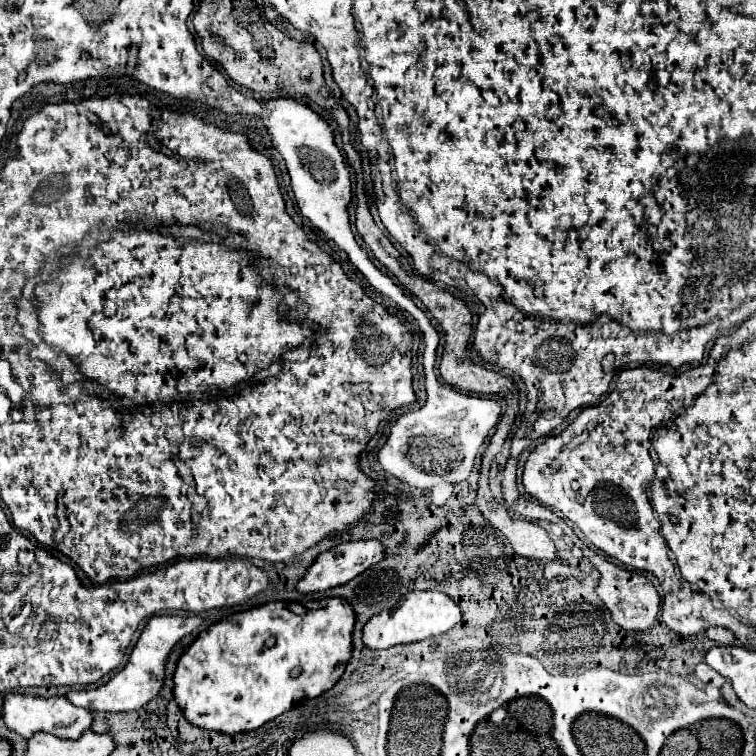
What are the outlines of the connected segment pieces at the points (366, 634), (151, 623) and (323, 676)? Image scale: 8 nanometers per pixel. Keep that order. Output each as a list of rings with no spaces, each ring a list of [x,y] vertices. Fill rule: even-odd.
[[[413,591],[401,599],[397,609],[373,615],[367,621],[367,625],[363,627],[363,643],[369,649],[389,649],[401,643],[423,641],[427,637],[435,637],[449,631],[461,621],[461,617],[463,613],[459,605],[449,595],[441,591]]]
[[[169,615],[151,617],[139,635],[139,641],[137,641],[135,649],[131,651],[127,665],[109,683],[105,683],[101,687],[93,687],[93,689],[71,691],[71,693],[67,693],[67,699],[73,705],[85,707],[91,711],[119,713],[119,711],[133,711],[133,709],[143,707],[145,703],[155,699],[155,695],[159,695],[159,691],[163,689],[165,665],[167,665],[167,659],[169,659],[169,653],[173,651],[173,647],[183,637],[187,637],[193,629],[197,629],[201,623],[203,623],[203,617],[197,617],[197,615],[191,615],[191,617],[169,617]]]
[[[339,597],[305,601],[303,605],[307,609],[305,615],[287,611],[287,603],[283,601],[271,601],[235,613],[233,617],[211,625],[185,649],[175,669],[173,693],[189,723],[227,735],[253,731],[277,715],[289,711],[291,705],[299,699],[319,697],[341,679],[353,653],[355,611],[351,611],[351,605],[343,603]],[[295,667],[301,667],[299,677],[291,677]]]

